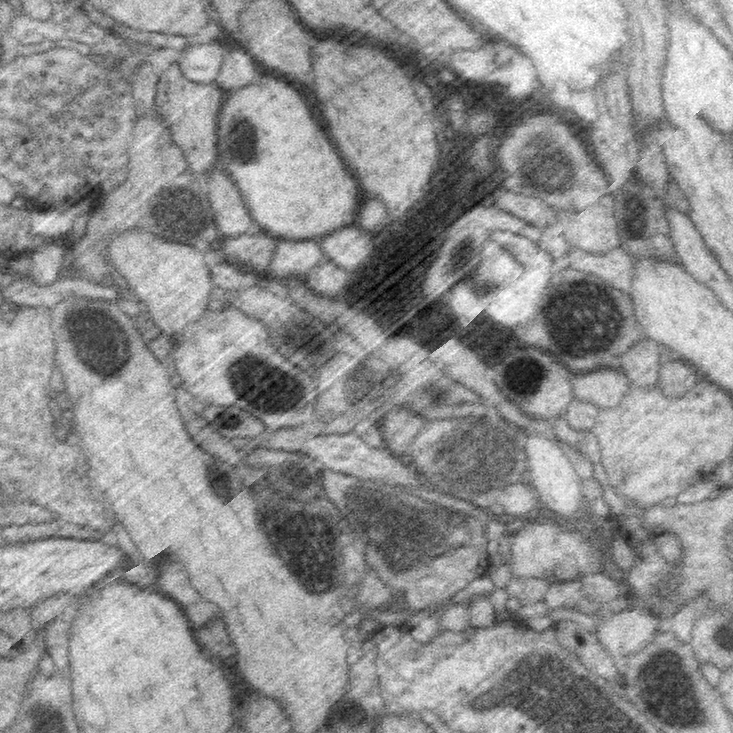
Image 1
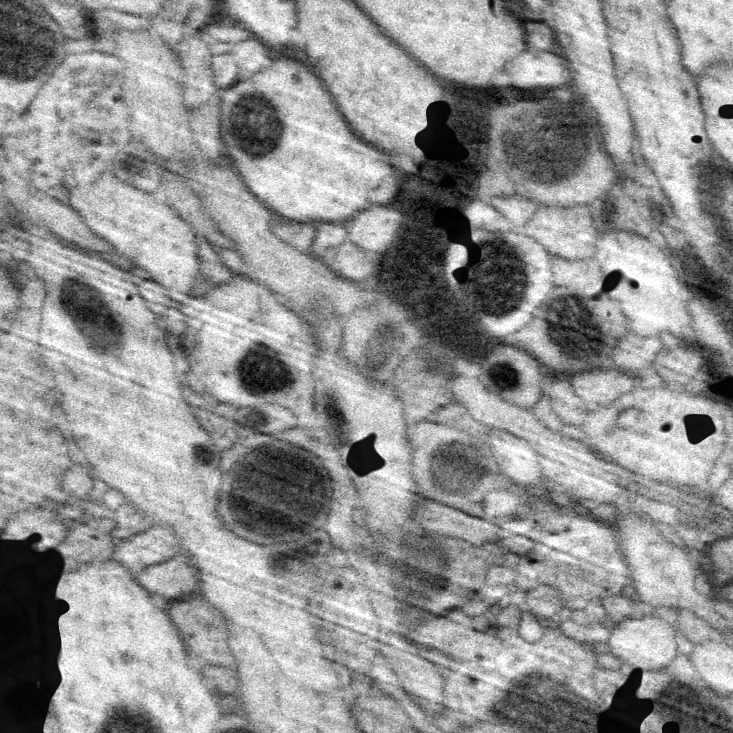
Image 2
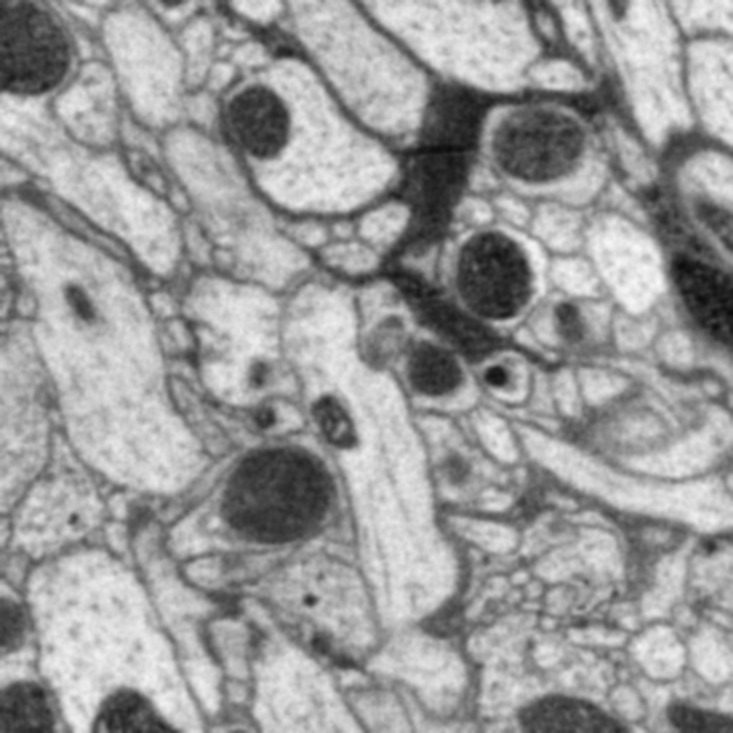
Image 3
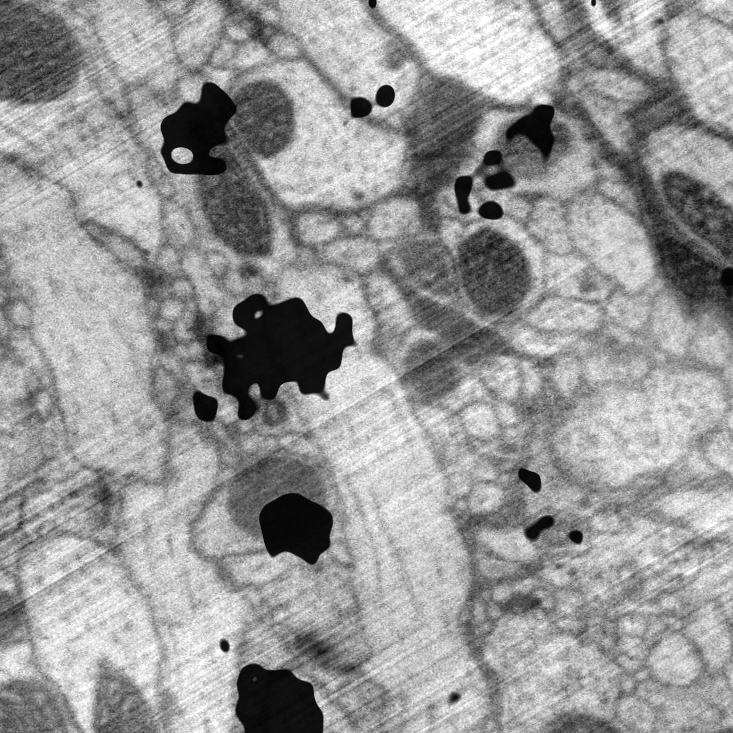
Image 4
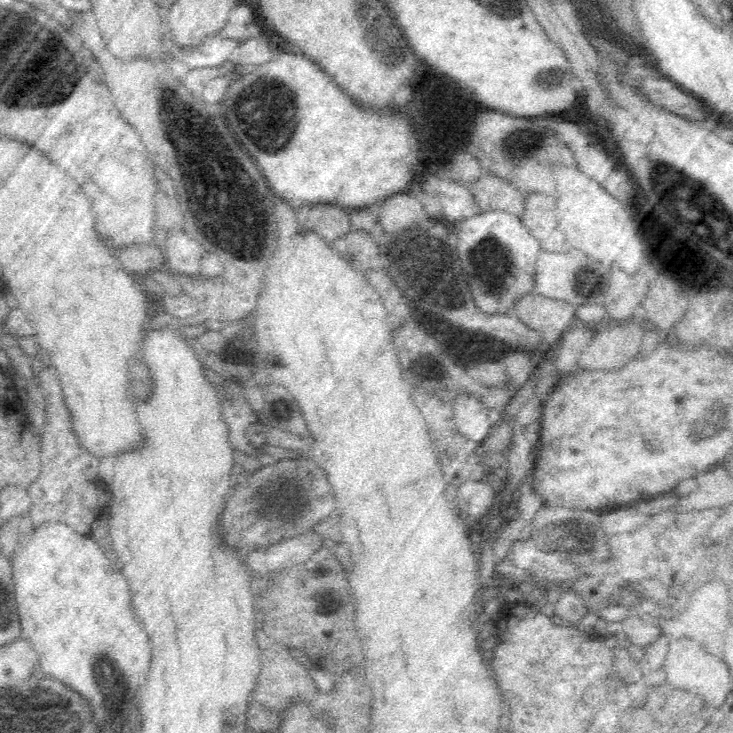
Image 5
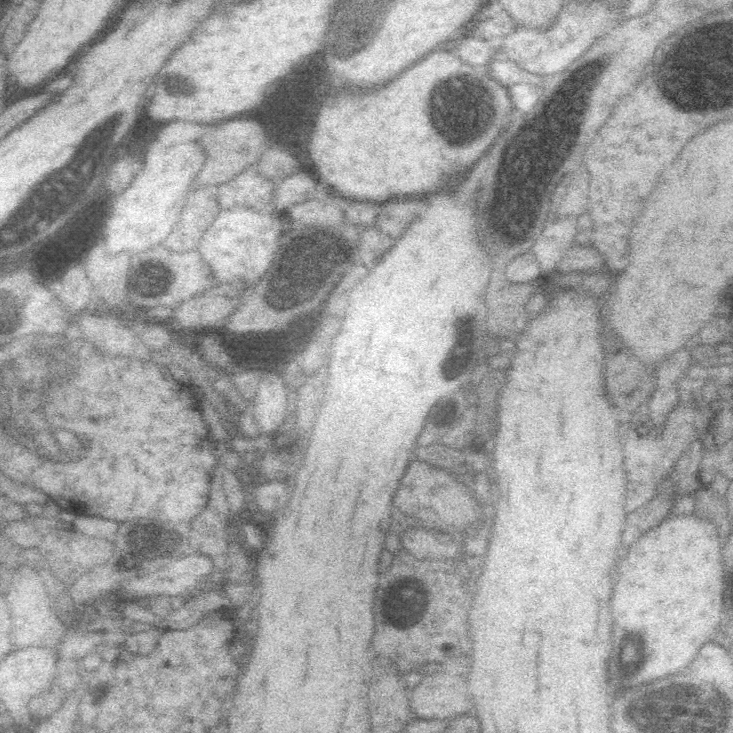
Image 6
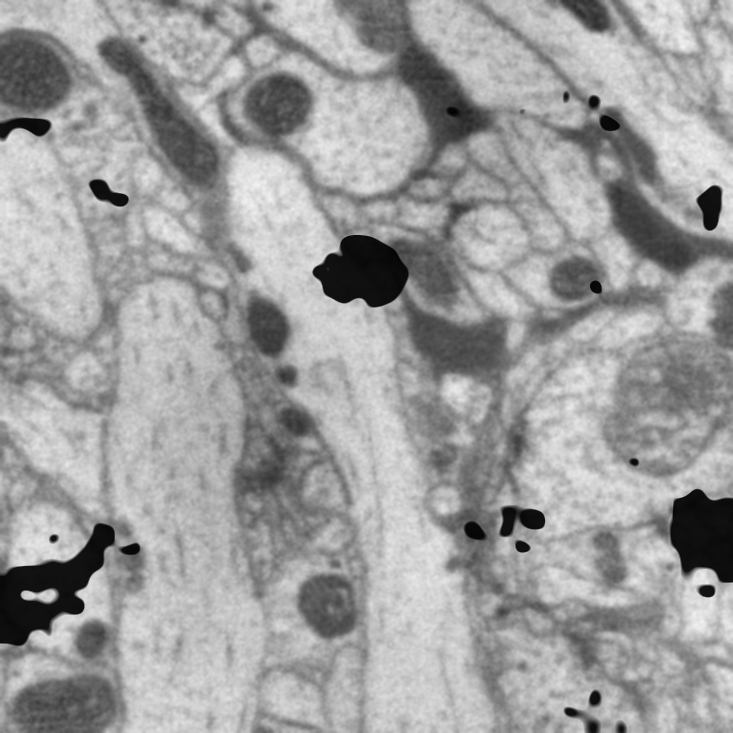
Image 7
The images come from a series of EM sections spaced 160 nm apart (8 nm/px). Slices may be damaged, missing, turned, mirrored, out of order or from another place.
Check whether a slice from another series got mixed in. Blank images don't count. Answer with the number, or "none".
none

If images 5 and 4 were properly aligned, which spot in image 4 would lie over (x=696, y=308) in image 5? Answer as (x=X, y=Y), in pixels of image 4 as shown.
(x=696, y=308)

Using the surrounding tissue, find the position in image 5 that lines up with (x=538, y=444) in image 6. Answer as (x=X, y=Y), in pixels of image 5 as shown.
(x=194, y=444)

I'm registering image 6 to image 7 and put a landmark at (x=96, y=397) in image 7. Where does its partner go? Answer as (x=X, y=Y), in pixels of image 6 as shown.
(x=636, y=397)

